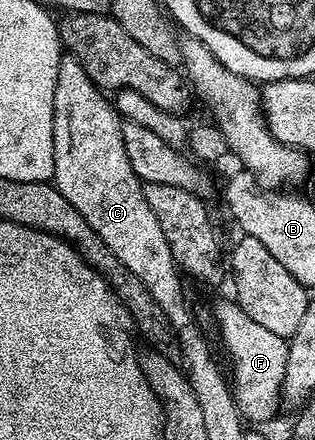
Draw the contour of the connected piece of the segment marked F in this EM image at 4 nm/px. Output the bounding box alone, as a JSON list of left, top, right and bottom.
[214,301,290,424]

